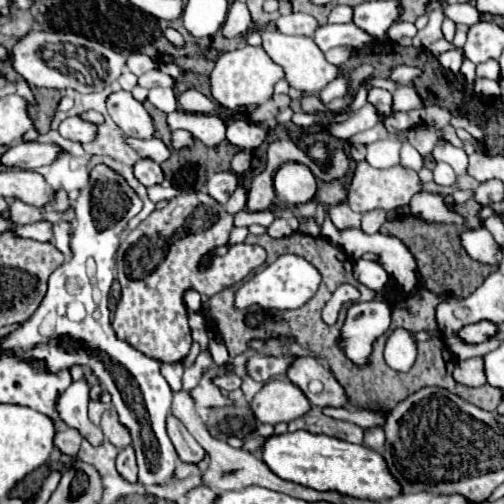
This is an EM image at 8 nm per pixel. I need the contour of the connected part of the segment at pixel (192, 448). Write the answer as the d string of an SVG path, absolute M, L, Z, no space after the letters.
M170 414L166 426L168 426L168 436L176 448L178 458L188 464L200 464L204 460L202 446L188 434L188 430L182 426L182 422Z

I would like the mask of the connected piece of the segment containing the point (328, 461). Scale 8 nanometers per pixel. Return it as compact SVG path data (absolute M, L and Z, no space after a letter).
M304 430L272 434L264 440L264 444L260 448L260 458L282 480L296 482L306 488L314 488L314 490L322 490L322 492L334 490L334 492L340 492L346 496L366 498L366 500L394 498L400 494L400 486L390 476L386 462L378 452L332 438L332 436L310 434Z

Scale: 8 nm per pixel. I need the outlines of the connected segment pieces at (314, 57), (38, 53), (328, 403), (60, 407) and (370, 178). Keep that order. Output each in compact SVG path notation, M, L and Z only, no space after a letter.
M272 20L260 28L260 36L262 36L262 48L268 52L268 56L276 64L280 64L284 68L286 80L290 82L292 88L298 88L302 92L320 92L330 80L334 80L338 76L338 68L332 66L330 62L326 62L322 50L314 42L314 38L282 34L276 28L276 22L272 22Z
M28 32L24 38L20 38L12 52L10 52L12 68L30 84L30 86L44 86L44 88L58 88L58 90L78 90L78 92L102 92L110 84L118 80L124 68L124 56L114 52L112 48L98 44L94 40L88 40L84 36L72 34L72 32Z
M292 344L290 350L302 356L296 358L296 362L288 368L286 376L304 392L310 404L320 408L352 408L350 398L346 398L346 390L342 390L342 384L328 368L318 364L296 344Z
M84 380L80 382L72 382L70 388L58 396L56 402L56 410L58 410L58 418L68 426L80 432L82 438L86 438L90 444L98 446L104 440L104 434L98 426L94 426L88 420L86 414L86 406L88 406L88 384Z
M358 162L358 168L354 172L352 184L348 186L348 206L354 212L370 212L370 210L394 210L400 206L406 206L410 198L422 190L422 182L418 178L418 172L404 168L402 164L392 166L388 170L372 168L368 162Z

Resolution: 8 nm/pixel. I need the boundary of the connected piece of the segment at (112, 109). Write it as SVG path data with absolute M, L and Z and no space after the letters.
M124 90L114 92L110 94L106 104L108 104L108 112L112 120L124 130L126 136L140 138L140 140L156 138L154 136L156 128L154 128L150 114L138 100L134 100L130 92L124 92Z

